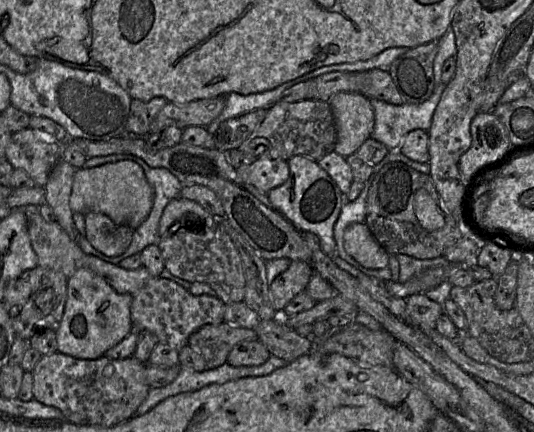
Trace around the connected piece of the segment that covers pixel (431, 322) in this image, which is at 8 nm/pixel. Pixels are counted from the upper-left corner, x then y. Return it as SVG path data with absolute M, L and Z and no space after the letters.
M424 293L414 294L406 299L405 321L423 333L435 330L437 319L443 314L441 305L429 299Z

